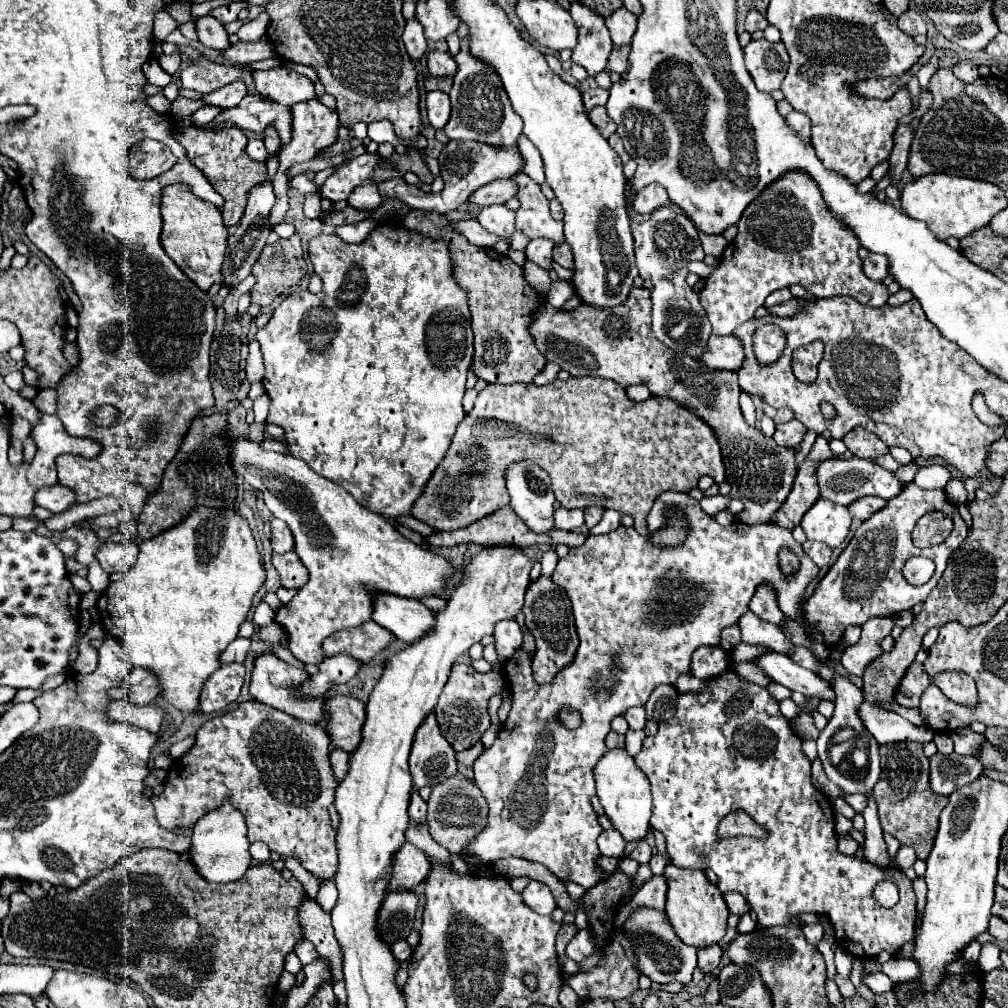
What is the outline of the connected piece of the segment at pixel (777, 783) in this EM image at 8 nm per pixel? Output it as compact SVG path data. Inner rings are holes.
M725 670L721 676L717 676L715 680L709 682L709 686L703 692L697 694L679 694L679 702L677 702L677 712L671 720L661 722L659 724L659 732L655 736L645 736L643 740L643 750L635 756L637 766L647 774L649 782L651 782L651 790L653 790L653 816L651 816L651 828L663 832L665 840L667 840L667 852L671 856L671 864L685 868L685 870L713 870L719 878L717 888L721 890L721 894L727 892L739 892L747 898L751 910L757 914L757 926L761 928L773 928L773 926L797 926L803 928L801 922L801 914L819 914L819 916L827 916L829 922L833 924L835 930L835 938L837 944L841 948L847 948L847 952L851 952L857 958L869 958L869 956L877 956L883 950L891 950L895 952L899 946L903 946L907 940L913 938L913 930L915 930L915 920L917 920L917 910L915 910L915 892L913 892L913 882L899 870L899 868L879 868L869 864L865 858L859 856L843 856L837 850L837 836L835 836L835 816L833 816L833 808L827 796L823 796L823 792L819 792L813 782L811 782L811 760L805 756L805 752L801 750L801 738L791 730L789 720L779 712L779 702L773 700L769 696L769 692L761 686L755 684L747 684L741 682L739 678L735 678L733 670ZM735 808L743 808L747 810L759 824L765 824L765 828L769 830L769 838L765 840L757 840L751 836L733 836L733 838L719 838L717 836L717 826L719 822L733 812ZM881 880L891 880L893 884L897 884L899 888L899 902L893 908L883 908L875 902L873 898L873 886Z

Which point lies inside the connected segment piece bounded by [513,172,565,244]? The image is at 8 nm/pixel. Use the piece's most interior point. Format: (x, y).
(533, 219)

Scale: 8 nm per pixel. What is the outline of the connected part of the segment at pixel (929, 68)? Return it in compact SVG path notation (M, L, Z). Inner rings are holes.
M931 58L927 64L923 64L921 66L921 70L917 72L917 78L919 78L919 84L923 86L923 88L927 88L927 84L929 84L929 78L935 74L939 70L939 58Z

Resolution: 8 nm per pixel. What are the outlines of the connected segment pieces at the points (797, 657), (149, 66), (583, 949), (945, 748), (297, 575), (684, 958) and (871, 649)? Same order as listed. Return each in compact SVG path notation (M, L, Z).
M793 644L789 658L791 658L795 664L799 664L799 666L803 666L803 668L807 668L807 670L813 670L813 672L817 670L817 662L815 662L813 654L811 654L805 646L795 646L795 644Z
M151 58L143 64L143 74L145 74L147 82L155 84L155 86L167 86L171 82L171 76L159 66L159 62L155 58Z
M579 930L573 940L567 944L567 956L575 962L583 962L589 954L593 952L593 944L591 944L591 930Z
M937 732L935 738L933 738L933 742L937 744L937 750L941 754L951 754L953 752L953 740L945 732Z
M285 552L285 554L273 554L273 566L277 568L281 576L281 584L285 588L295 588L299 590L307 582L307 568L299 560L295 552Z
M641 908L631 916L631 920L623 928L627 930L629 940L635 944L635 954L639 956L641 974L649 976L653 982L659 982L659 984L667 984L667 982L689 984L691 982L691 974L697 966L697 950L691 946L685 946L677 938L665 912Z
M883 618L883 620L869 620L867 624L861 626L861 638L855 646L849 646L843 652L841 664L849 674L855 674L859 678L863 678L865 670L869 668L869 664L873 660L877 660L883 654L881 648L881 640L891 634L893 628L893 620L891 618Z

